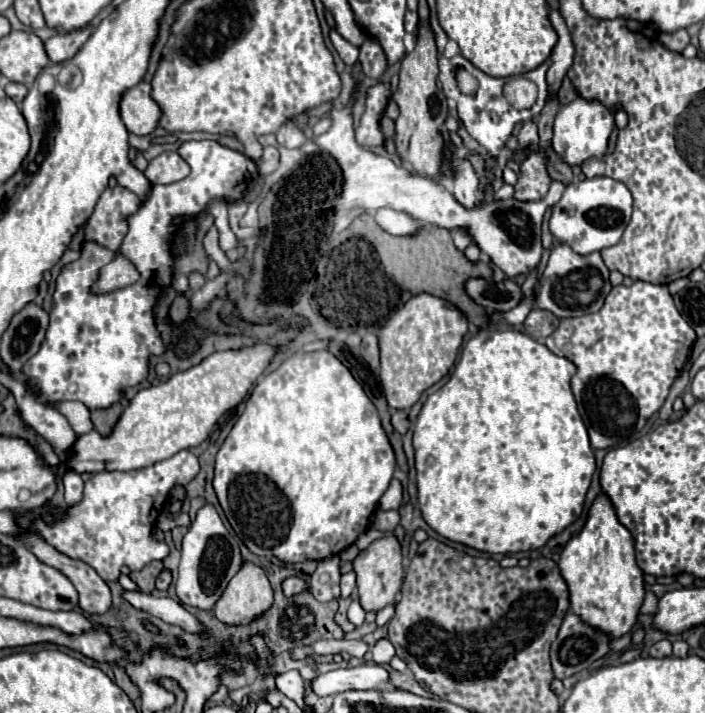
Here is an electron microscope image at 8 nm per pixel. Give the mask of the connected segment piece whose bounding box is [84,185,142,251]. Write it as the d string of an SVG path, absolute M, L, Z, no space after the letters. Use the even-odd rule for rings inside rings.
M108 187L84 227L84 239L116 251L128 233L128 217L142 207L138 195L126 187Z

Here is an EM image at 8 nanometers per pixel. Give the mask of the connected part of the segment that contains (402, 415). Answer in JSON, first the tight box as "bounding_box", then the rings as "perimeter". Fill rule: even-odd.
{"bounding_box":[392,411,410,435],"perimeter":[[[392,411],[392,425],[400,435],[406,435],[406,431],[410,429],[410,419],[406,411]]]}

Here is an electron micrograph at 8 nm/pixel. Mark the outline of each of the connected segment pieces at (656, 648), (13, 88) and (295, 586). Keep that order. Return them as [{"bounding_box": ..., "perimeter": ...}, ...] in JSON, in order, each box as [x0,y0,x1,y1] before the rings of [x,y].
[{"bounding_box":[648,639,672,657],"perimeter":[[[664,639],[664,641],[654,643],[648,651],[652,657],[668,657],[668,655],[672,655],[672,643],[668,639]]]},{"bounding_box":[6,83,28,105],"perimeter":[[[8,83],[8,85],[6,85],[6,93],[8,93],[8,97],[10,97],[10,99],[14,99],[14,103],[16,103],[16,105],[20,105],[20,103],[22,103],[22,99],[26,97],[28,89],[26,89],[22,83]]]},{"bounding_box":[282,577,306,595],"perimeter":[[[290,577],[290,579],[284,581],[282,587],[284,587],[284,595],[294,595],[294,593],[302,591],[306,587],[306,583],[302,579],[298,579],[298,577]]]}]

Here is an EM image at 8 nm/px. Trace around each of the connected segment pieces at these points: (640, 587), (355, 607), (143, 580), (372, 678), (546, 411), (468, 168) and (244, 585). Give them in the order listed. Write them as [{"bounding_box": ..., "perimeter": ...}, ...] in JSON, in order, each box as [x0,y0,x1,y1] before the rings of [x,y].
[{"bounding_box":[558,495,644,639],"perimeter":[[[600,495],[590,507],[584,529],[574,535],[558,561],[560,573],[568,583],[570,611],[590,627],[618,639],[632,631],[644,601],[644,573],[636,565],[634,541],[630,531],[616,519],[608,497]]]},{"bounding_box":[348,591,364,627],"perimeter":[[[354,591],[354,601],[352,601],[352,605],[350,605],[350,609],[348,609],[348,619],[350,619],[350,623],[354,623],[356,627],[360,627],[362,623],[364,623],[364,609],[360,607],[360,603],[358,603],[358,597],[356,597],[356,591]]]},{"bounding_box":[130,561,164,593],"perimeter":[[[152,561],[140,571],[130,571],[130,579],[140,587],[140,591],[152,593],[154,591],[154,581],[162,571],[164,571],[164,563],[162,561]]]},{"bounding_box":[314,663,390,697],"perimeter":[[[370,663],[362,667],[348,667],[322,673],[314,679],[314,693],[318,697],[336,695],[350,689],[386,689],[390,685],[390,675],[382,665]]]},{"bounding_box":[413,329,596,553],"perimeter":[[[482,329],[478,335],[474,335],[462,349],[460,361],[454,367],[450,379],[436,389],[434,393],[428,395],[424,401],[418,419],[413,423],[414,451],[416,451],[416,479],[418,479],[418,507],[422,511],[424,521],[442,537],[468,545],[476,551],[484,553],[520,553],[520,551],[530,551],[530,549],[540,549],[546,545],[546,541],[558,533],[562,533],[568,525],[572,525],[584,507],[586,491],[590,487],[592,475],[596,471],[596,461],[594,461],[594,451],[590,447],[588,431],[584,427],[584,421],[578,413],[570,381],[576,373],[576,365],[568,361],[566,357],[554,355],[546,345],[534,341],[526,333],[508,329]]]},{"bounding_box":[452,151,478,209],"perimeter":[[[452,151],[452,165],[454,171],[458,173],[458,179],[454,179],[454,197],[460,205],[464,205],[466,209],[472,209],[478,205],[476,199],[476,191],[478,191],[478,175],[474,173],[470,161],[462,161],[456,157],[456,153]]]},{"bounding_box":[214,561,272,623],"perimeter":[[[244,561],[240,571],[230,579],[214,613],[222,623],[248,623],[272,603],[272,587],[262,567]]]}]

